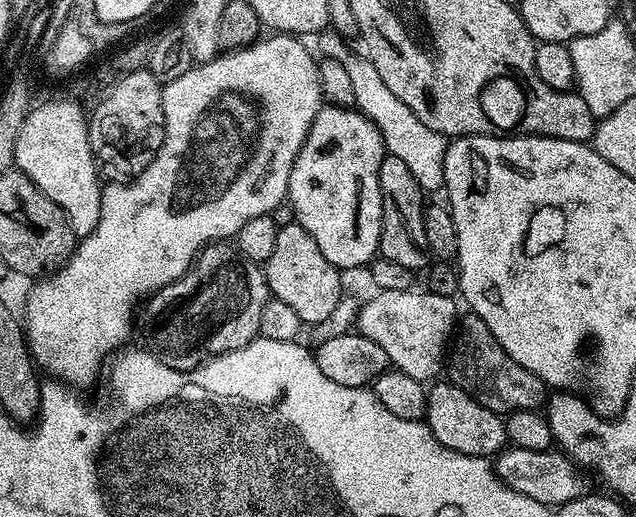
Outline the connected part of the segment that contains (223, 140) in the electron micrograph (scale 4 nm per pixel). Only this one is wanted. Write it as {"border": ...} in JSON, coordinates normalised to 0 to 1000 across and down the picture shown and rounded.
{"border":[[[426,66],[426,72],[409,74],[401,79],[399,85],[388,87],[387,93],[377,93],[374,97],[358,99],[355,104],[346,104],[338,114],[322,120],[321,124],[307,124],[302,128],[294,141],[285,145],[285,151],[277,151],[270,157],[256,162],[256,219],[259,221],[259,259],[256,261],[256,284],[247,290],[247,298],[241,306],[241,313],[234,313],[234,321],[225,333],[219,335],[217,340],[201,346],[198,352],[181,352],[187,356],[167,358],[162,364],[162,381],[159,383],[159,422],[153,429],[153,437],[148,445],[140,451],[138,456],[129,458],[119,470],[118,485],[105,497],[102,509],[91,522],[82,524],[72,538],[63,540],[57,553],[55,565],[49,565],[42,573],[42,627],[39,619],[39,656],[46,667],[46,679],[52,691],[53,702],[60,706],[63,714],[68,712],[75,720],[75,729],[85,731],[88,737],[97,739],[107,747],[119,747],[118,743],[143,743],[149,735],[149,725],[156,720],[156,710],[162,704],[162,694],[173,685],[179,673],[192,675],[193,663],[200,658],[200,648],[206,642],[206,609],[212,603],[212,586],[219,578],[223,582],[226,576],[236,574],[239,565],[250,563],[263,549],[270,549],[278,538],[289,534],[292,526],[300,518],[300,509],[307,505],[307,497],[319,485],[321,480],[329,472],[340,468],[355,466],[358,460],[368,460],[376,451],[379,437],[385,437],[385,429],[392,429],[392,422],[404,422],[406,418],[417,418],[426,412],[436,397],[447,393],[451,387],[451,362],[454,360],[454,337],[458,335],[458,323],[461,313],[467,306],[467,298],[473,290],[473,282],[483,273],[483,253],[486,244],[492,236],[492,228],[502,217],[505,203],[509,199],[511,188],[508,182],[508,166],[502,157],[502,135],[498,130],[498,116],[494,108],[489,110],[489,101],[475,85],[472,72],[464,66]]]}

